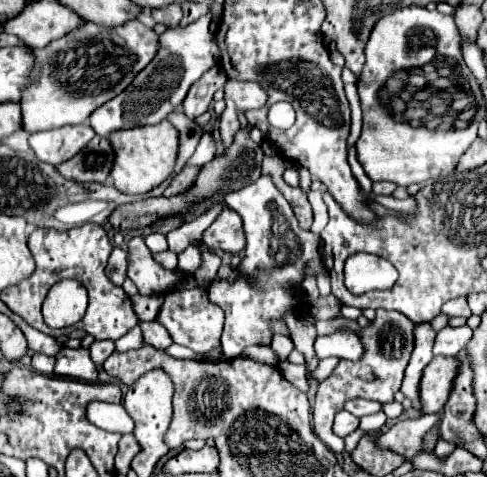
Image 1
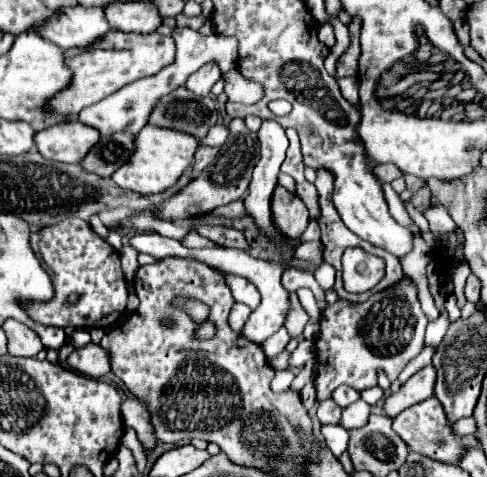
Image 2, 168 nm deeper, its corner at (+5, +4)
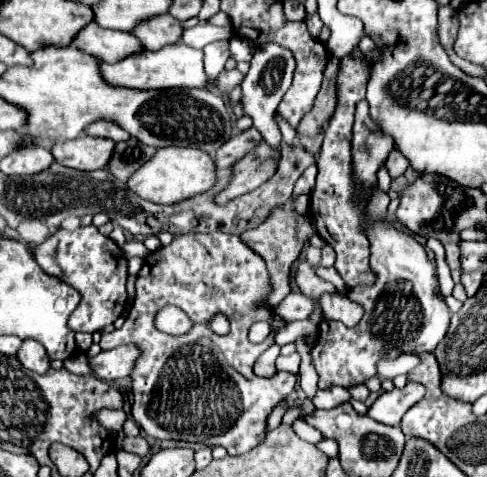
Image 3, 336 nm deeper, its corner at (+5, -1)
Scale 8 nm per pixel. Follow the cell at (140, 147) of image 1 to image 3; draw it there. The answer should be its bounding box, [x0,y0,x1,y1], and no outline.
[126,147,216,203]

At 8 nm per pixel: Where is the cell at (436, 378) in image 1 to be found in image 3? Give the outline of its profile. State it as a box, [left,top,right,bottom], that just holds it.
[368,381,424,425]

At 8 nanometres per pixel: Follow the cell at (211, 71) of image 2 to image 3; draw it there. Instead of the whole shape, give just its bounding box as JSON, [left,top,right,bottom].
[204,41,228,91]

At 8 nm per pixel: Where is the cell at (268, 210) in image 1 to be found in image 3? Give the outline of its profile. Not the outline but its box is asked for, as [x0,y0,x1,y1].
[242,43,294,149]

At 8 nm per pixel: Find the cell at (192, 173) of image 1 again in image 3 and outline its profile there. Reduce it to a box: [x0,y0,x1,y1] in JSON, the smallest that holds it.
[214,127,260,169]

